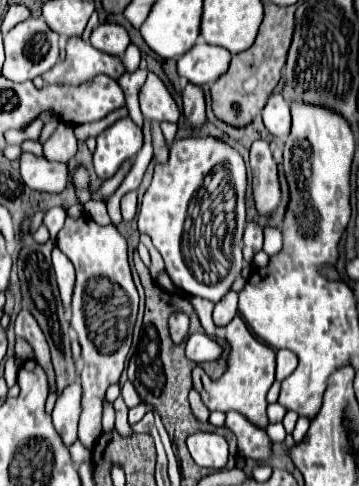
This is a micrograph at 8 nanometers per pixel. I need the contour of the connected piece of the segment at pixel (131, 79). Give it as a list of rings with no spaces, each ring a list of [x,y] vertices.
[[[141,68],[135,72],[125,72],[125,74],[121,74],[121,78],[117,78],[117,84],[121,86],[121,90],[125,94],[129,116],[131,116],[131,120],[135,120],[135,124],[139,128],[143,128],[143,120],[145,120],[139,110],[139,90],[145,84],[145,78],[147,78],[147,70],[141,70]]]

